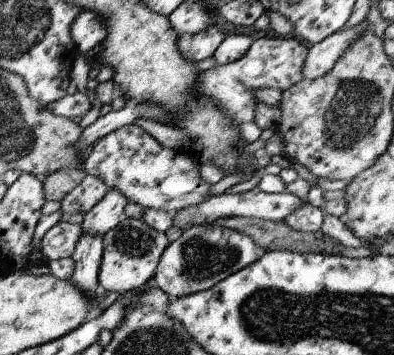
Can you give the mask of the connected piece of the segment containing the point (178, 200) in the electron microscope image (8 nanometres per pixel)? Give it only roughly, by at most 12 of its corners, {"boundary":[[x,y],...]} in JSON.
{"boundary":[[134,124],[80,165],[127,202],[169,213],[211,184],[187,150]]}

